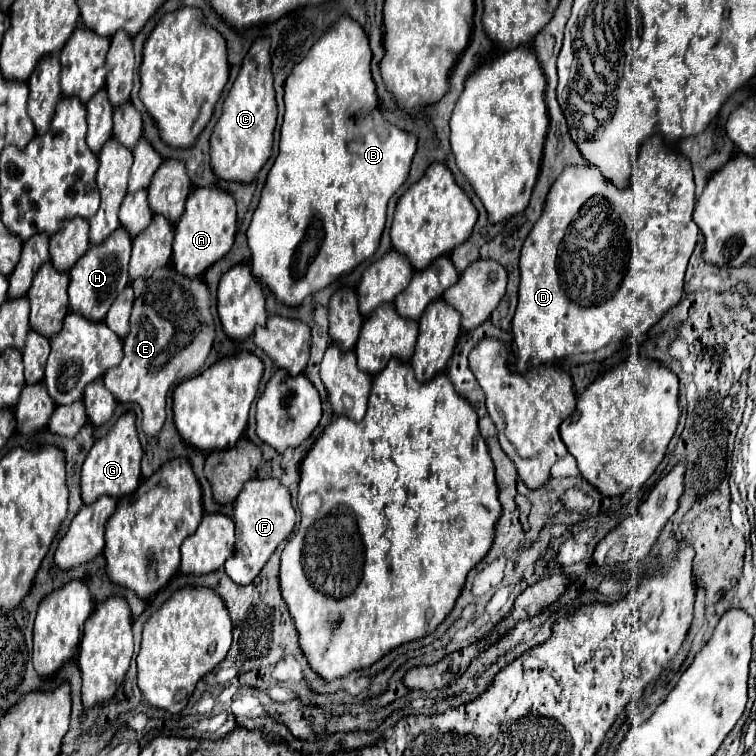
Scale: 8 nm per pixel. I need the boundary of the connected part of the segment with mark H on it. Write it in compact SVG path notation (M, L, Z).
M117 228L103 244L93 244L79 262L69 270L69 306L73 312L83 314L91 322L101 322L111 308L113 300L129 284L129 256L131 256L131 236L125 228Z

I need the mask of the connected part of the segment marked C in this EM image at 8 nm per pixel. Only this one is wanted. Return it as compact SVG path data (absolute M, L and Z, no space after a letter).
M259 38L243 58L241 72L225 98L223 114L211 134L211 170L223 180L251 184L271 156L277 104L269 58L269 38Z

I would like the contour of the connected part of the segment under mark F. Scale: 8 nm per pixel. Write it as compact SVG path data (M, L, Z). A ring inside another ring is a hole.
M255 478L243 484L235 500L233 520L235 520L235 534L237 534L237 550L235 556L231 556L225 562L225 570L233 578L233 582L247 584L267 564L275 548L293 532L295 524L299 522L299 514L291 506L289 490L277 478L267 478L267 480Z

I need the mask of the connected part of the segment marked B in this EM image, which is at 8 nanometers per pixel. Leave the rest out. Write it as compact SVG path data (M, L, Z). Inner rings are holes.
M349 16L329 28L285 80L285 116L279 156L265 182L259 206L247 230L251 270L277 302L299 306L307 296L329 286L337 276L369 260L385 228L389 198L405 182L417 136L391 126L379 108L371 80L371 48L363 28Z

